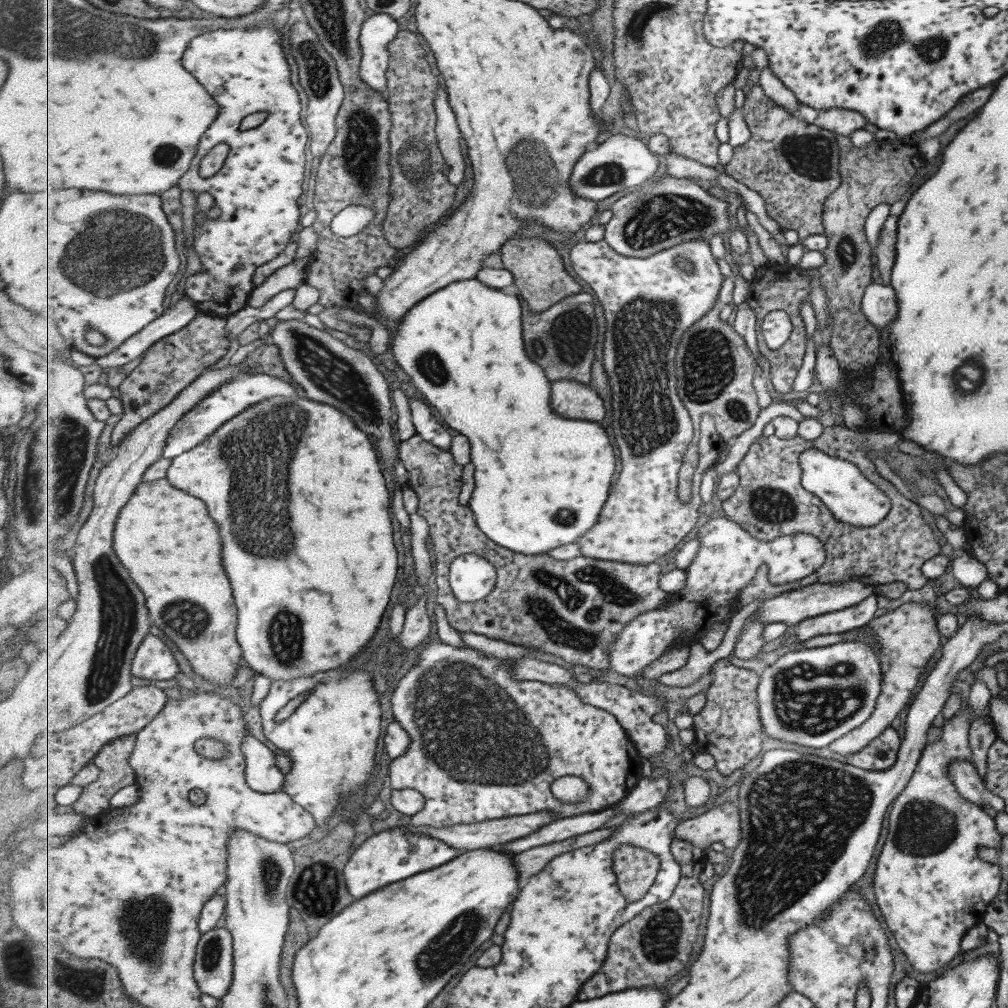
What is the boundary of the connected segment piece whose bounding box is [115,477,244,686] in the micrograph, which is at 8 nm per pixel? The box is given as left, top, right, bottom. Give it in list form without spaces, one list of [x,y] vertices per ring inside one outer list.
[[[167,477],[155,482],[143,482],[129,500],[129,506],[121,510],[121,518],[117,520],[115,550],[121,562],[125,562],[125,568],[133,574],[133,580],[141,586],[141,590],[145,590],[155,624],[173,640],[193,671],[217,686],[231,684],[239,670],[241,658],[244,658],[237,636],[239,610],[233,602],[231,580],[223,566],[223,540],[207,504],[201,498],[173,486]]]

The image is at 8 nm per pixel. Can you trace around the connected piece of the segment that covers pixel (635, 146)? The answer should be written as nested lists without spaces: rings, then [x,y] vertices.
[[[617,133],[598,146],[590,148],[574,166],[569,186],[575,194],[591,200],[605,200],[617,192],[629,192],[631,188],[648,184],[661,168],[659,158],[641,139]]]

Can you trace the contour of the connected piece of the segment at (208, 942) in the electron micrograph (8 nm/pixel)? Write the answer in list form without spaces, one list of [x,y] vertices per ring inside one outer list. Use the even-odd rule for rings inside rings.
[[[215,928],[200,938],[195,975],[203,994],[223,999],[234,979],[233,937],[231,930]]]

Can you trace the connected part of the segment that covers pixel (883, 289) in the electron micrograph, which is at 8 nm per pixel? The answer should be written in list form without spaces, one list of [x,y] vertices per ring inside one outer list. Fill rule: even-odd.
[[[869,283],[862,300],[864,317],[877,328],[881,342],[888,348],[886,328],[896,315],[897,299],[890,285]]]

